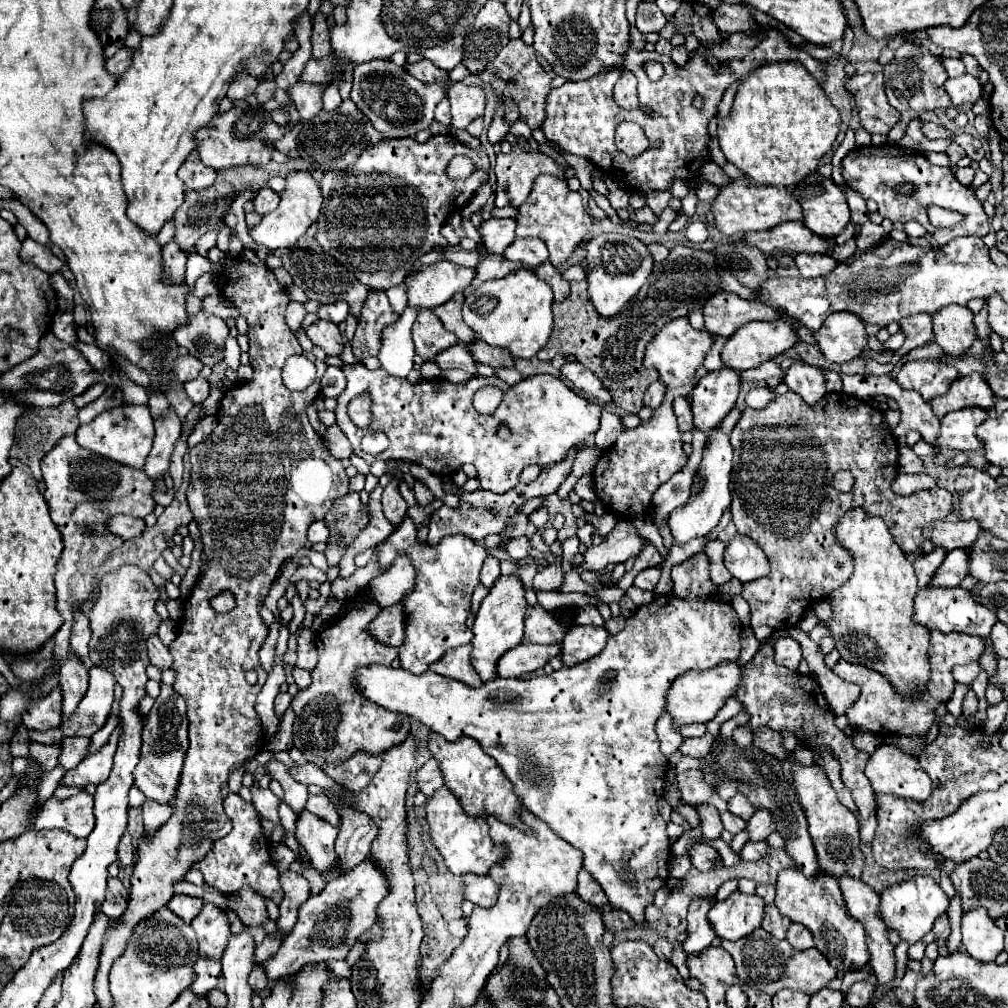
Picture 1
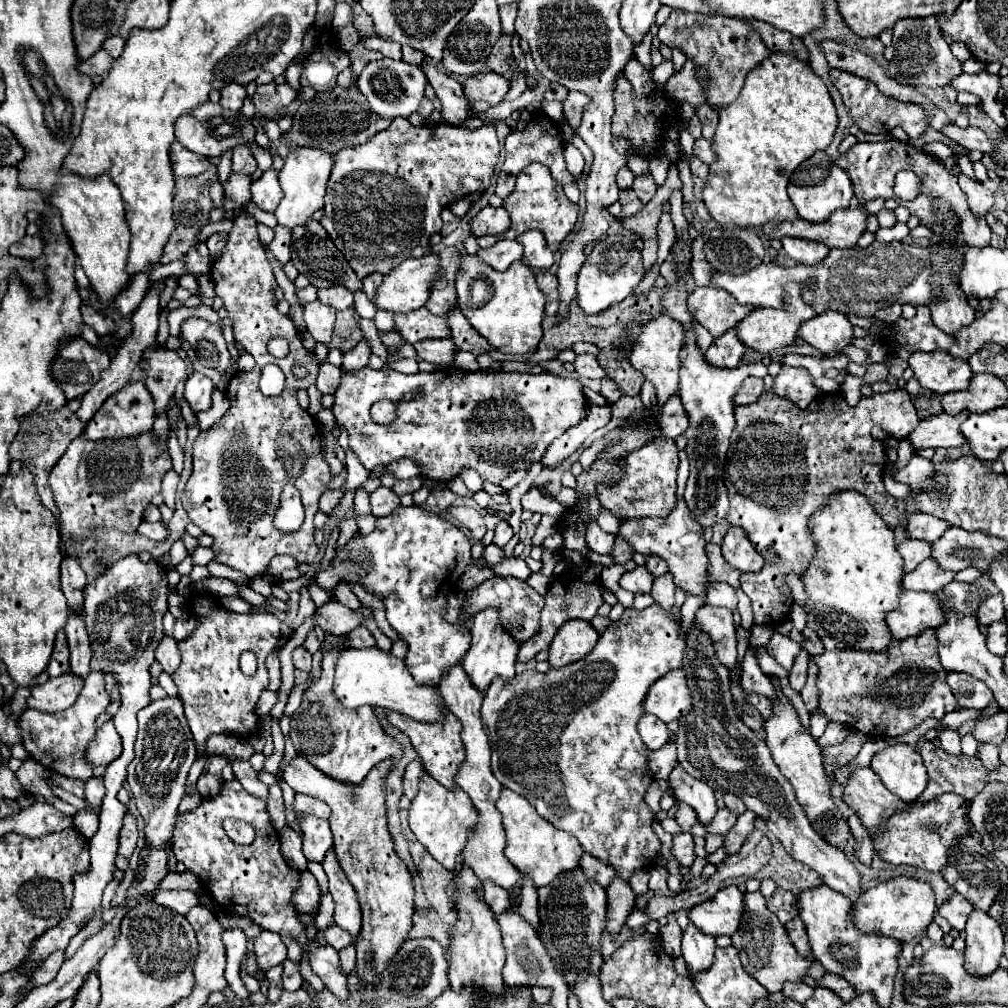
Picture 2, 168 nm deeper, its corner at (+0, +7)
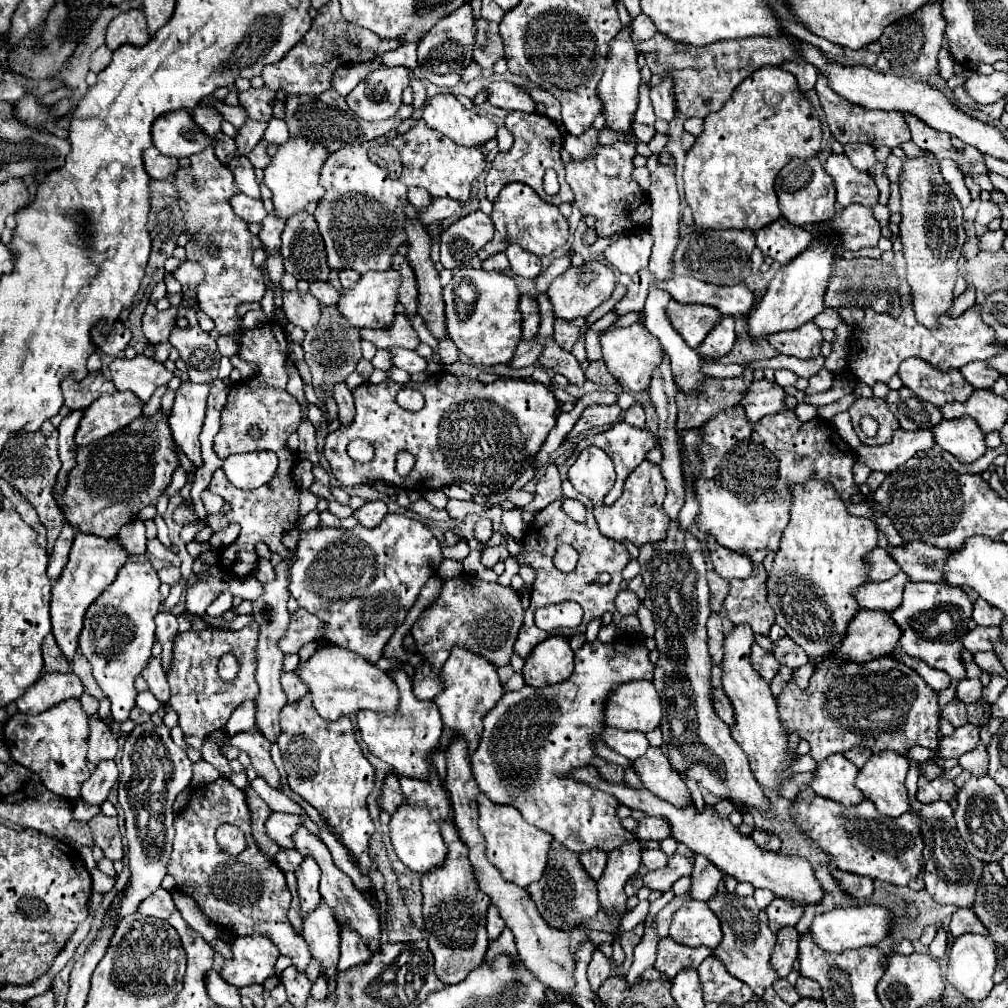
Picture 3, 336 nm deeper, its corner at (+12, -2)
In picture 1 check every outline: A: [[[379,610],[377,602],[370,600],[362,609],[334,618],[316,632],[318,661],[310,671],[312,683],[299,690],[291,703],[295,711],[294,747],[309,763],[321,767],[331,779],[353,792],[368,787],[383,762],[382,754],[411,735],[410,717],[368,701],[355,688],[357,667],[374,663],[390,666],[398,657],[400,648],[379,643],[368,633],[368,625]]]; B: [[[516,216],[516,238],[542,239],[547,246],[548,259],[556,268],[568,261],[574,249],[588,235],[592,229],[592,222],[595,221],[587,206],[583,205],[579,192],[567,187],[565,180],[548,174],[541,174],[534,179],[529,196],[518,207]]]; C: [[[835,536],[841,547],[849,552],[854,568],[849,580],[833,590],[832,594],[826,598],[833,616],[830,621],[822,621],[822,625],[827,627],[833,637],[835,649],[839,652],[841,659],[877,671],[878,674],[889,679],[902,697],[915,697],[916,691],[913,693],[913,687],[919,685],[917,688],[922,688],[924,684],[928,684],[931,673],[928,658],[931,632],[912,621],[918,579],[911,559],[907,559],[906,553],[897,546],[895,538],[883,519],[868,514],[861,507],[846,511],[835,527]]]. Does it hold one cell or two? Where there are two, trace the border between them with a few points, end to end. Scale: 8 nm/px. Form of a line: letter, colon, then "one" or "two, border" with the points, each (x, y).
A: two, border (381, 755), (361, 750), (345, 762), (338, 765), (328, 763), (322, 768)
B: one
C: one

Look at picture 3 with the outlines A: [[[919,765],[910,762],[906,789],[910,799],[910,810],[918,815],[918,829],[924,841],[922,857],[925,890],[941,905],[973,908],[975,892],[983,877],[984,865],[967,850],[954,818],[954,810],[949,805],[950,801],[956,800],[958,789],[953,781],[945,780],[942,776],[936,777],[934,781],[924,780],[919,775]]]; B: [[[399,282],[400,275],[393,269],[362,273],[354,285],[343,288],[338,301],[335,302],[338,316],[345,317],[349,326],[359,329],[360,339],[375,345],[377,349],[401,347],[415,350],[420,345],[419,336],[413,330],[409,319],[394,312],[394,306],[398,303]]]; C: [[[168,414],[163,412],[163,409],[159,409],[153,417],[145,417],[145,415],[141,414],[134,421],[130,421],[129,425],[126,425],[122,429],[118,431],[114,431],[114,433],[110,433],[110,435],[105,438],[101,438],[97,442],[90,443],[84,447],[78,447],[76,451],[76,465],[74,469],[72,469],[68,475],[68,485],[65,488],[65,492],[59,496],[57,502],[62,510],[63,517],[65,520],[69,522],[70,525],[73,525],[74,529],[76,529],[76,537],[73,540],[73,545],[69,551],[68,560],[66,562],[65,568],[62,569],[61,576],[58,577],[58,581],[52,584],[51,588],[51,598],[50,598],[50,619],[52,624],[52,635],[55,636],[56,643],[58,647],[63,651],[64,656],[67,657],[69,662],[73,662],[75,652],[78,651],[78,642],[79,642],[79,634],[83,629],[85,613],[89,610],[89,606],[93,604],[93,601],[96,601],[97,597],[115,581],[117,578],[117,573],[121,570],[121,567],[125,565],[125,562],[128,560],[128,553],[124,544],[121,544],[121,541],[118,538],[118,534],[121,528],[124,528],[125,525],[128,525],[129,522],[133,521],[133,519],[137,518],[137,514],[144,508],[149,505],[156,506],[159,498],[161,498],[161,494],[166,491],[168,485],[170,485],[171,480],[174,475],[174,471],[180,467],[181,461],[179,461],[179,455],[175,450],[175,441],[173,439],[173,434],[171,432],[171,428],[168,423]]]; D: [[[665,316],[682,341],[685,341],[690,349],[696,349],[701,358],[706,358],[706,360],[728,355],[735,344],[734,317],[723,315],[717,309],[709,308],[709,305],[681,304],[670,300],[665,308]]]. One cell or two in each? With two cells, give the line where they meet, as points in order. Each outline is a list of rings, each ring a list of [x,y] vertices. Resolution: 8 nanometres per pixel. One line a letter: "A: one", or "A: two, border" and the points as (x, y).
A: two, border (919, 775), (917, 777), (915, 793), (919, 800), (927, 803), (939, 799), (948, 802)
B: two, border (396, 314), (391, 322), (382, 328), (362, 327), (359, 330)
C: two, border (77, 533), (86, 532), (106, 537), (117, 536)
D: two, border (721, 313), (720, 318), (708, 331), (696, 349)

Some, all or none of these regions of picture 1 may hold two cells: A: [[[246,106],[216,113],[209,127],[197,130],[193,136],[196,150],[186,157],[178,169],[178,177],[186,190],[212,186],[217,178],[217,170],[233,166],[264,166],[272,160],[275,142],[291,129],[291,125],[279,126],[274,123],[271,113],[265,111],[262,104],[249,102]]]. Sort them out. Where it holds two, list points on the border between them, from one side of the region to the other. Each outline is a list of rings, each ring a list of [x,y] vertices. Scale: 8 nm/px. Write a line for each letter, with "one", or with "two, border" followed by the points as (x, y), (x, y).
A: two, border (196, 149), (198, 157), (205, 164), (216, 170)

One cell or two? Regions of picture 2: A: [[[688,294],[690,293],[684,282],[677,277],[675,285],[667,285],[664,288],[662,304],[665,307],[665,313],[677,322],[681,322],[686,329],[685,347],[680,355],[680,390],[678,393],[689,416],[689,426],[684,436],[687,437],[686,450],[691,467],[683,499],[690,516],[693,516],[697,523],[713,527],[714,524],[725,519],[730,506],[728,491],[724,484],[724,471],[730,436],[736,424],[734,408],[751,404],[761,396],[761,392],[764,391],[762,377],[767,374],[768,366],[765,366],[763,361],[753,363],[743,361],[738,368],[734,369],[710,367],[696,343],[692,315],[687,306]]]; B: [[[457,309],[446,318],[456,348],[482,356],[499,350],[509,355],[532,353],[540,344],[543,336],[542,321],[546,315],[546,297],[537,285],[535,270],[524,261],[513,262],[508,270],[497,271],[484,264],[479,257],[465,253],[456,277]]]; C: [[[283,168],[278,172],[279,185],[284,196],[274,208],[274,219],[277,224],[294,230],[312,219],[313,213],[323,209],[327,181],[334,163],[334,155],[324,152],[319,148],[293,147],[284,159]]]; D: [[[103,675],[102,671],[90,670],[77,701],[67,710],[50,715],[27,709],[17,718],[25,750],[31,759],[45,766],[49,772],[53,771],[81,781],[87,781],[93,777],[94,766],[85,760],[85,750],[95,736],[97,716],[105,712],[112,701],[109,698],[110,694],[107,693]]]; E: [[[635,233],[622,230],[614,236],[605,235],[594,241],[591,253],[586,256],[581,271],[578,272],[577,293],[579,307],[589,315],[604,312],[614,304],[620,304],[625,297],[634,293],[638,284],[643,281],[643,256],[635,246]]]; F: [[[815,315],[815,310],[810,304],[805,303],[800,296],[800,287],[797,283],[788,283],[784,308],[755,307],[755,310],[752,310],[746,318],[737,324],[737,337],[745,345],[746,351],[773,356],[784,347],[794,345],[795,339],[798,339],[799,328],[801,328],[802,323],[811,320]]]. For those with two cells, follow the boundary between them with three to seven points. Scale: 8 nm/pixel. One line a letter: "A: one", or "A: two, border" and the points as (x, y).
A: two, border (761, 377), (749, 375), (741, 383), (733, 397), (733, 402), (736, 405)
B: two, border (457, 307), (469, 323), (494, 348)
C: one
D: one
E: one
F: one

